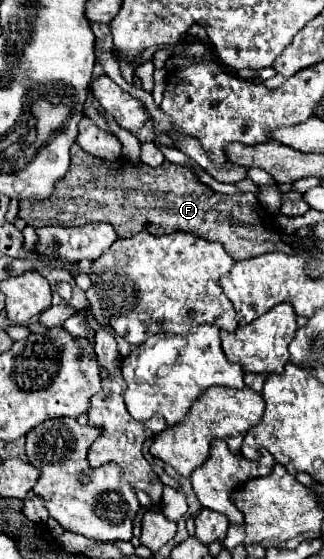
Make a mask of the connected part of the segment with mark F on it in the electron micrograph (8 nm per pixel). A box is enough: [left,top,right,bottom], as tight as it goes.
[19,144,281,260]

